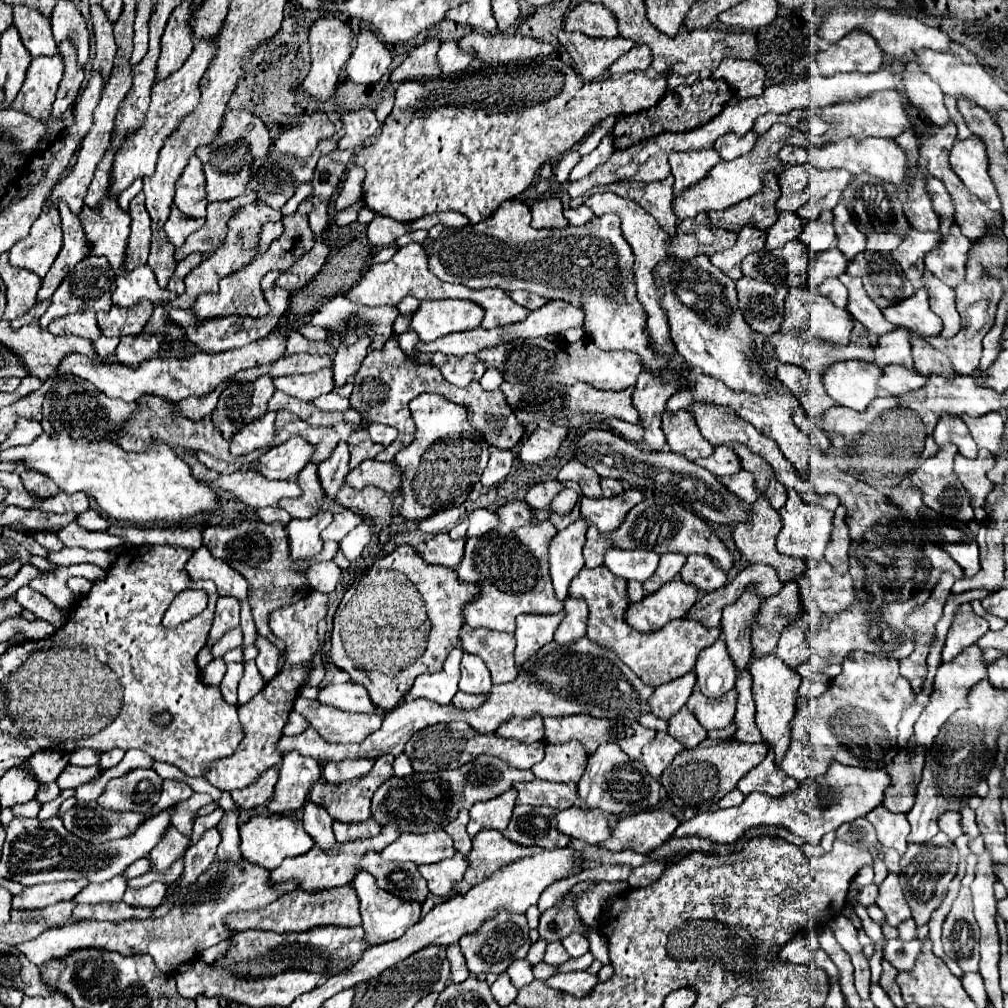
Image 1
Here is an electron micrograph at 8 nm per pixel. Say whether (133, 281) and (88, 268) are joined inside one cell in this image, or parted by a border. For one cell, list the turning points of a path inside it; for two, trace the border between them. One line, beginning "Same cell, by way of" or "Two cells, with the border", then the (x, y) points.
Two cells, with the border (113, 306), (112, 294), (116, 289), (117, 275)

